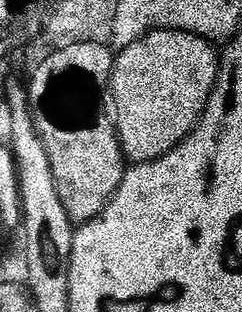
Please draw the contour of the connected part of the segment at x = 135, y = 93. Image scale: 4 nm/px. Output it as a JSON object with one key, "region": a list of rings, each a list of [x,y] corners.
{"region":[[[153,30],[115,55],[112,104],[116,112],[116,131],[124,148],[124,157],[129,163],[153,162],[166,156],[196,129],[220,74],[220,58],[216,50],[213,43],[197,34],[187,34],[181,30]]]}

